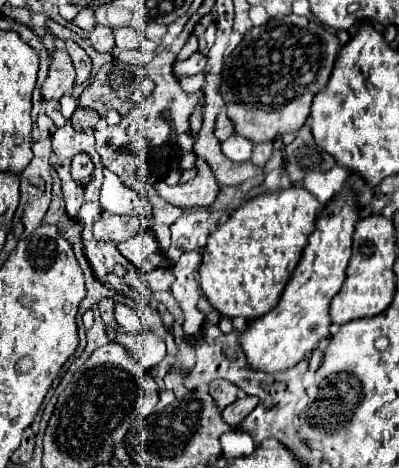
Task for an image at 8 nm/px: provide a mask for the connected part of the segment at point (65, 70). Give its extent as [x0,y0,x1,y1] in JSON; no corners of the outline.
[41,48,75,100]

